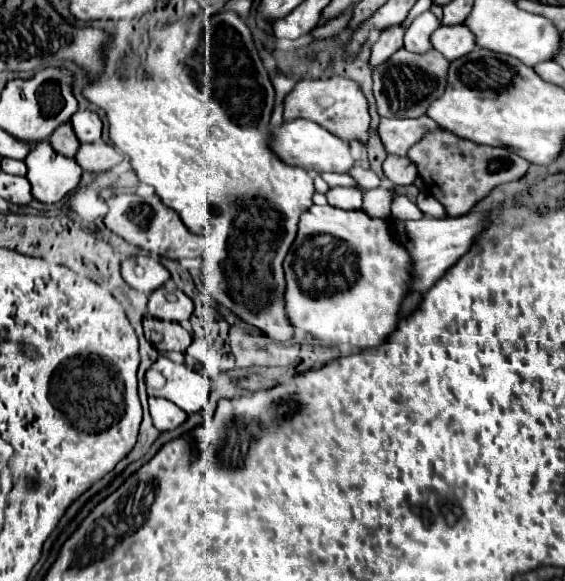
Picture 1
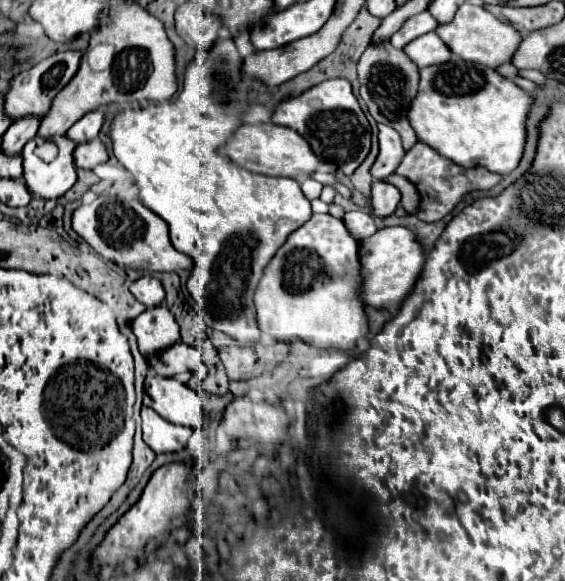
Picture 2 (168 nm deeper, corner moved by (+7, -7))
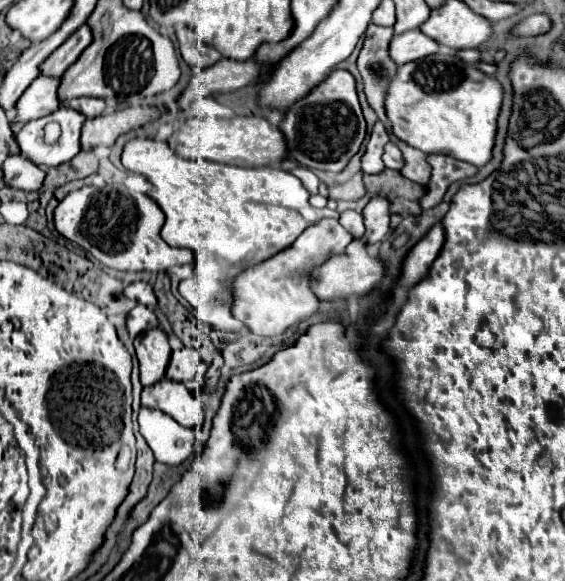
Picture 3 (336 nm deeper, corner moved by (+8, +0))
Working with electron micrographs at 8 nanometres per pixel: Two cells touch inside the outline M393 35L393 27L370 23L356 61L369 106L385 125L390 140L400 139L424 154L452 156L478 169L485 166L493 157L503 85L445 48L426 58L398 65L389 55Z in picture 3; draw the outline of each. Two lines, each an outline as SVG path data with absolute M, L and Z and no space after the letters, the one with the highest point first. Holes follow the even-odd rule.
M370 23L363 35L364 41L356 64L359 73L361 73L361 78L363 78L363 88L369 106L373 108L375 114L379 117L378 120L385 125L390 140L397 140L397 136L393 134L389 117L387 117L387 111L385 111L385 97L390 83L392 83L393 78L395 78L398 72L398 64L393 60L392 55L389 55L389 43L393 35L393 27L379 26Z
M441 48L437 54L398 65L397 75L390 83L385 97L385 111L394 136L409 146L424 154L452 156L480 169L493 157L503 98L503 85L495 77L484 74L476 65L466 64L454 51Z

